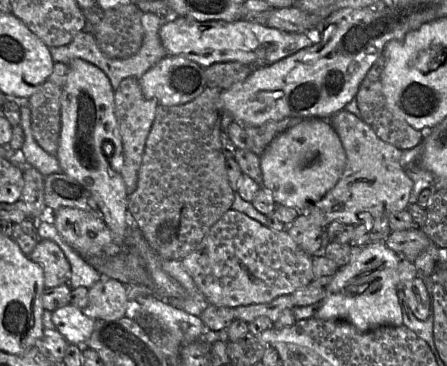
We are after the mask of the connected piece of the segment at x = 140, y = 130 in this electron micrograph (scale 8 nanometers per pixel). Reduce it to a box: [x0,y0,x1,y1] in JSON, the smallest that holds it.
[114,78,159,197]

